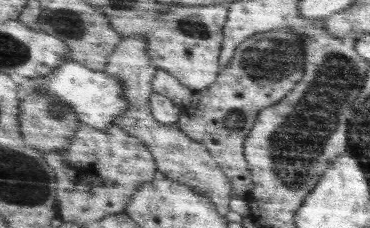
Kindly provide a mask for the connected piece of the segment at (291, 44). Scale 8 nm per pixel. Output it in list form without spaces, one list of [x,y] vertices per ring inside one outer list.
[[[292,29],[261,32],[239,43],[213,85],[195,92],[191,105],[180,110],[177,127],[209,151],[230,181],[233,196],[248,197],[254,186],[243,149],[257,115],[281,102],[301,81],[303,73],[302,39]]]

